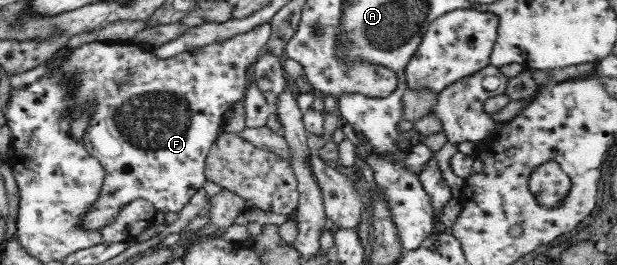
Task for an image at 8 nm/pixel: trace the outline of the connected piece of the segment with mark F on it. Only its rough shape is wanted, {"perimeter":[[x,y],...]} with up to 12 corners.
{"perimeter":[[270,22],[159,59],[53,66],[103,185],[81,226],[143,198],[178,213],[245,95]]}

